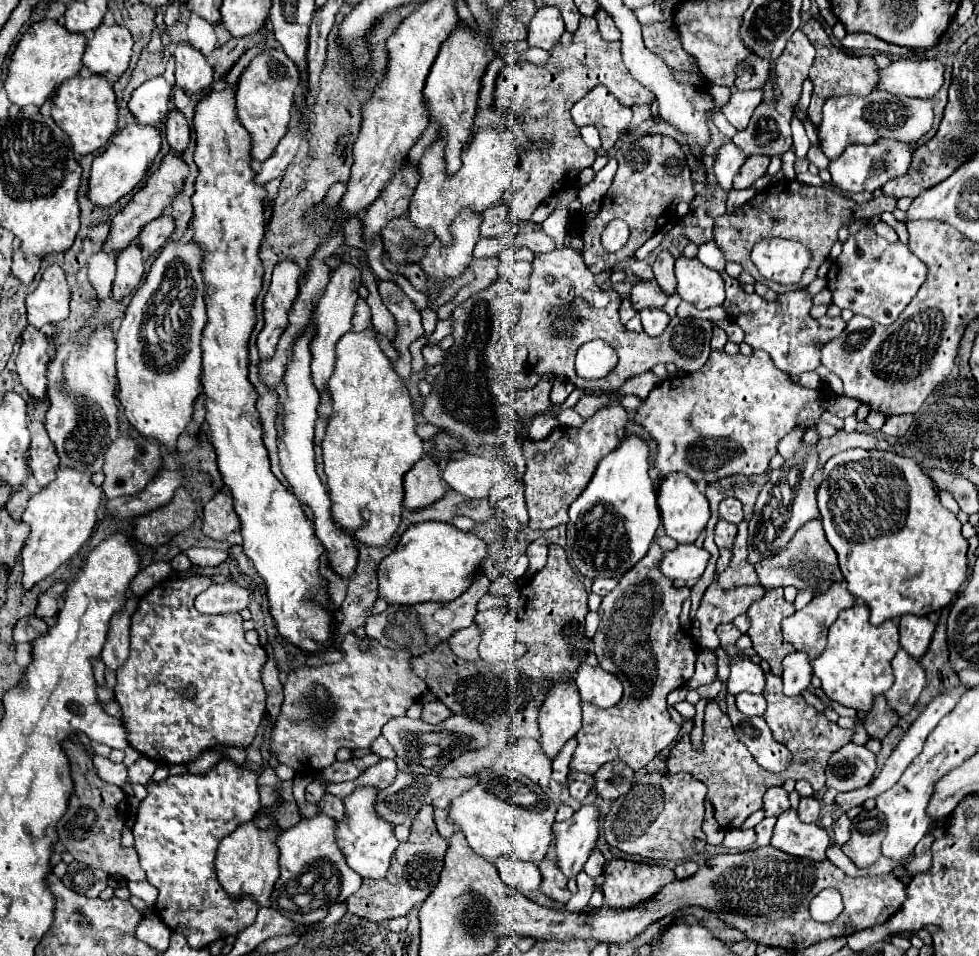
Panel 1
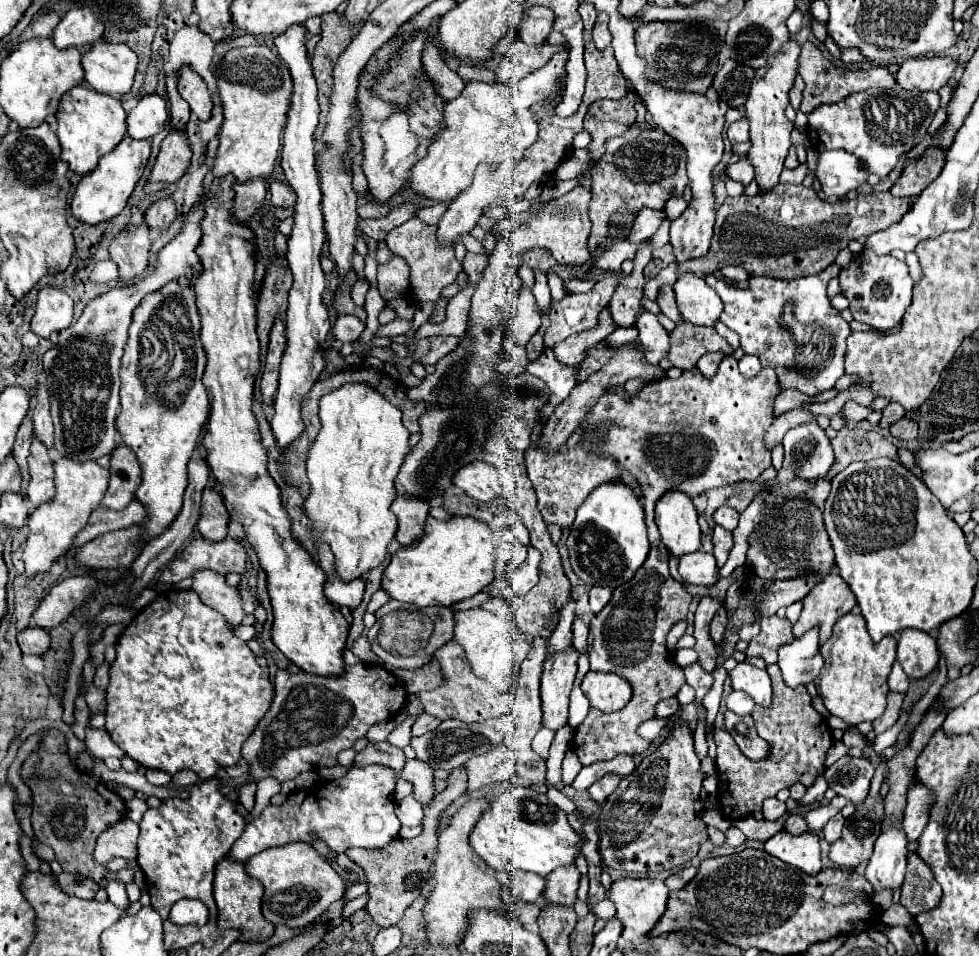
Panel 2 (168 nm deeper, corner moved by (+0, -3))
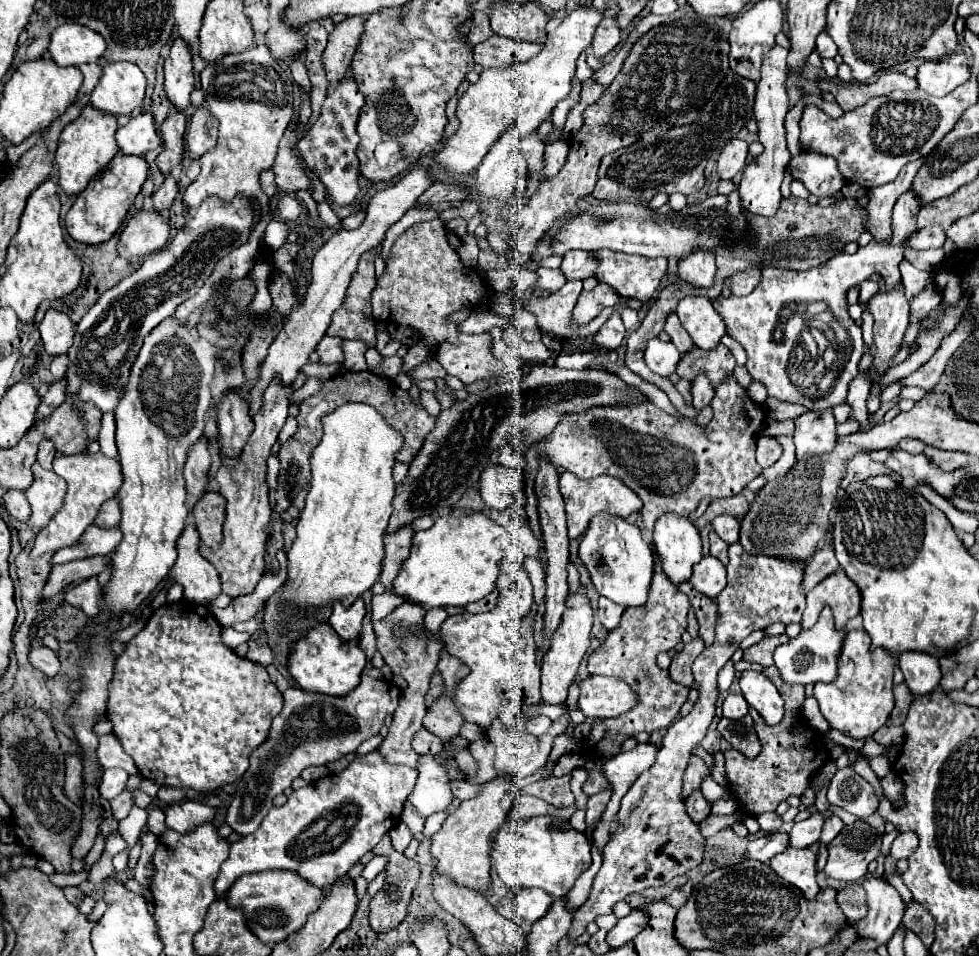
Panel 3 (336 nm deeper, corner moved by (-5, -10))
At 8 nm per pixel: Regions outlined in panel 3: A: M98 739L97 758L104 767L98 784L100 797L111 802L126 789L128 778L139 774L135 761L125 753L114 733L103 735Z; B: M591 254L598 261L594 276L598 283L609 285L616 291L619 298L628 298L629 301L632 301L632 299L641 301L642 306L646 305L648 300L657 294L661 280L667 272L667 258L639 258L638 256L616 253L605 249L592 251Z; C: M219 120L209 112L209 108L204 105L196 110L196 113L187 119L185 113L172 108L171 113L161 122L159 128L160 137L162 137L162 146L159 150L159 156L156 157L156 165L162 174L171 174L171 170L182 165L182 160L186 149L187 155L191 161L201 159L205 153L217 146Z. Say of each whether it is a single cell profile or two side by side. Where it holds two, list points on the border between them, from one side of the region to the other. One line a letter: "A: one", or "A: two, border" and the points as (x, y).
A: two, border (104, 769), (119, 767), (130, 775)
B: one
C: two, border (188, 119), (183, 136), (186, 148)

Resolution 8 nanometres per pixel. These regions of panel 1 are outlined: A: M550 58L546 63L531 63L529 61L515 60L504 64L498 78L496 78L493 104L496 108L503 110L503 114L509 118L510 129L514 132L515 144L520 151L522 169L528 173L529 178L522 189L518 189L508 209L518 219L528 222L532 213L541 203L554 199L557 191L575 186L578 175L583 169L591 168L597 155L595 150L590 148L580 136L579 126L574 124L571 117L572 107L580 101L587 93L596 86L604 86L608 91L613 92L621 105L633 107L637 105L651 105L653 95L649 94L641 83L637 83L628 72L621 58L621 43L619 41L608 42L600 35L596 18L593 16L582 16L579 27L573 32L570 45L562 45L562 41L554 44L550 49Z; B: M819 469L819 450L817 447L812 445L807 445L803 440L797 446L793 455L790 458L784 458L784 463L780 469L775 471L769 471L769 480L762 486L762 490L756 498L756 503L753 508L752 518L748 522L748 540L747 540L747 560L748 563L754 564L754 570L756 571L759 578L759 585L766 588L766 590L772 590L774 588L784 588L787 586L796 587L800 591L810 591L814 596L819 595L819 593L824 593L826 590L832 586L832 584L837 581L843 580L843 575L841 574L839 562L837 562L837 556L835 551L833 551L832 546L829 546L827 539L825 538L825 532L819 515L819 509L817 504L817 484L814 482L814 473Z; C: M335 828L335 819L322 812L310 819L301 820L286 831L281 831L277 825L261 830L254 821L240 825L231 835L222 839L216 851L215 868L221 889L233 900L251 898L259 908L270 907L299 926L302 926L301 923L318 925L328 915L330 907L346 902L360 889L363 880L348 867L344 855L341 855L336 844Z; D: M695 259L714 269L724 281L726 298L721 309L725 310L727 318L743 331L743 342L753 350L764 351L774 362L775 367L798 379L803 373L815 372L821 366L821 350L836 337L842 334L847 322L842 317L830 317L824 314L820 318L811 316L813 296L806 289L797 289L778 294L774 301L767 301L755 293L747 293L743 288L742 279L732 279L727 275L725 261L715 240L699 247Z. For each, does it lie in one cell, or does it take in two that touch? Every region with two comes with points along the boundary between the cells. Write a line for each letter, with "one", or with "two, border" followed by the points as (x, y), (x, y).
A: one
B: two, border (819, 518), (808, 520), (784, 546), (771, 555), (766, 555), (754, 564)
C: two, border (281, 831), (275, 838), (278, 874), (269, 896), (270, 906)
D: one

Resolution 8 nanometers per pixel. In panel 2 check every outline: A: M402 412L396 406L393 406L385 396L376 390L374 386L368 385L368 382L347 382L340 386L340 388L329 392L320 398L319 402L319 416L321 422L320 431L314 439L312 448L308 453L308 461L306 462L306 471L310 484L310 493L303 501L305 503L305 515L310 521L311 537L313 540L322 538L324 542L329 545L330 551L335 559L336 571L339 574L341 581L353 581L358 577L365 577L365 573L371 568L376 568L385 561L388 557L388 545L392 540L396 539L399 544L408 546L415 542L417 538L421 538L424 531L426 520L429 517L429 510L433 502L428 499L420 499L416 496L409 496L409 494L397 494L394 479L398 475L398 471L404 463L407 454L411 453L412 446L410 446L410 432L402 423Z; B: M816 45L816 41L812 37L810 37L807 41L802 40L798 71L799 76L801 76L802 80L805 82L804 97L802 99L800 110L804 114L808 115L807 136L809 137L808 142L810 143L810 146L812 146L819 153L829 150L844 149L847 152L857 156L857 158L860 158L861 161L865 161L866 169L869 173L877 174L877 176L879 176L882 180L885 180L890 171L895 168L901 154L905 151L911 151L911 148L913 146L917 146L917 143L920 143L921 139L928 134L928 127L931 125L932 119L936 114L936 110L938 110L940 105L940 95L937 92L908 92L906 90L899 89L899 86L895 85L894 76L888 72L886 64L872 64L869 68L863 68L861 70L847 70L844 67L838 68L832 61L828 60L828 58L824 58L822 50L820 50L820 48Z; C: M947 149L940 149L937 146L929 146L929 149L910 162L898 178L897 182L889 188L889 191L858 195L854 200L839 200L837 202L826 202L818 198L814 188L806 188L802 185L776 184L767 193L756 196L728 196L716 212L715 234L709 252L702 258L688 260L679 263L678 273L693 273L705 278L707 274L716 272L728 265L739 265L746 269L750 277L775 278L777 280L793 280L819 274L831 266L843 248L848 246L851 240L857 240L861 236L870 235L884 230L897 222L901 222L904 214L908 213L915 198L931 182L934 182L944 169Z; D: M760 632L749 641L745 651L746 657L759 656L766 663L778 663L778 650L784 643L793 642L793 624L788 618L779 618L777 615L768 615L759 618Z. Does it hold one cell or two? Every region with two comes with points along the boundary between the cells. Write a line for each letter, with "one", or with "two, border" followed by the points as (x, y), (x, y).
A: two, border (397, 494), (390, 504), (391, 511), (397, 521), (395, 538)
B: two, border (895, 86), (887, 89), (869, 87), (850, 93), (838, 101), (817, 105), (807, 114)
C: two, border (888, 191), (897, 196), (908, 196), (913, 199)
D: one

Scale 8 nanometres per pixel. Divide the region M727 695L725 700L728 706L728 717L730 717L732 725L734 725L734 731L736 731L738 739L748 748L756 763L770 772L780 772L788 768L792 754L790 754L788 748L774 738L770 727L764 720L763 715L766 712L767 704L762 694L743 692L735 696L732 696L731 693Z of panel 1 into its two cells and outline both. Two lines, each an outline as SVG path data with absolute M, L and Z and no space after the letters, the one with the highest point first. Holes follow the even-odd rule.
M748 692L735 695L736 708L748 717L763 716L766 712L766 699L762 694L752 694Z
M735 696L725 697L727 714L730 717L738 739L748 748L754 760L763 769L780 772L788 768L792 754L782 743L774 738L763 716L748 717L736 708Z

